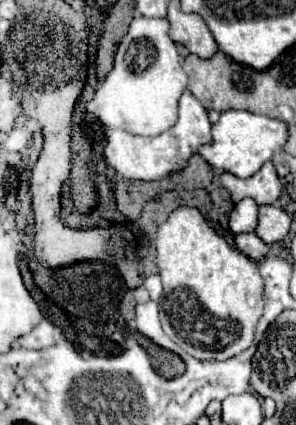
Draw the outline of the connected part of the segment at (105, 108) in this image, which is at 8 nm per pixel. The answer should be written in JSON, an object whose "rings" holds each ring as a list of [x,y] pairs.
{"rings":[[[133,18],[117,48],[113,70],[87,104],[87,112],[95,116],[95,128],[102,129],[95,129],[95,142],[106,142],[103,126],[119,128],[135,136],[163,134],[177,122],[177,102],[185,90],[187,74],[181,68],[175,42],[169,38],[169,22],[165,18]]]}

